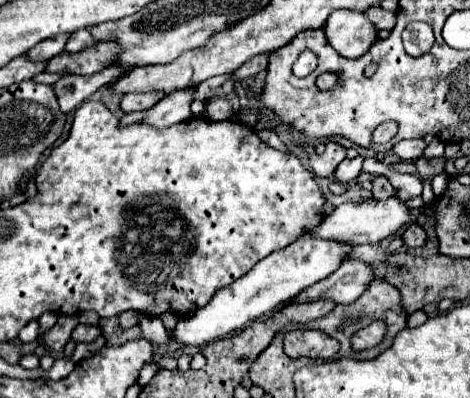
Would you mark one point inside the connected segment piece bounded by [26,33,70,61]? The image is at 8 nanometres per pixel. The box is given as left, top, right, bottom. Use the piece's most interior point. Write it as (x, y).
(49, 48)

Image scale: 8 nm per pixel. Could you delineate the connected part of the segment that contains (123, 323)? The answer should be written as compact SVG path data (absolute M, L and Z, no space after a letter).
M124 311L122 315L118 315L118 323L120 323L120 327L124 327L124 329L138 325L138 319L140 319L140 313L138 313L138 311Z

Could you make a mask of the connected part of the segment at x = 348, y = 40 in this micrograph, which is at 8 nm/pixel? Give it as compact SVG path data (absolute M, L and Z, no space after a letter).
M334 11L324 27L330 45L348 59L360 59L376 43L376 27L364 13Z

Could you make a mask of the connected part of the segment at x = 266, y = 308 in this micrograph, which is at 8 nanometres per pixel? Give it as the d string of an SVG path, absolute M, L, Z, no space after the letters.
M310 235L298 237L294 243L290 243L284 249L278 249L264 257L258 265L252 267L248 275L238 279L238 283L224 287L216 293L216 297L210 301L210 305L194 311L194 315L180 317L174 337L168 337L162 321L158 317L142 317L140 329L146 339L150 339L154 345L162 345L166 341L176 341L184 345L206 345L210 341L222 339L232 331L238 331L246 327L248 323L256 321L264 313L274 311L278 305L286 305L292 301L298 293L308 289L310 285L318 283L320 279L326 279L332 275L340 263L350 255L352 247L348 243L336 243L326 239L314 239Z

